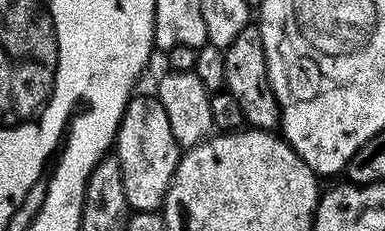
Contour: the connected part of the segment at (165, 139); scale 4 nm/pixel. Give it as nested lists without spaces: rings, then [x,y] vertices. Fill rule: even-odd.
[[[152,93],[140,94],[130,98],[123,112],[115,139],[115,153],[119,168],[123,168],[123,192],[127,192],[130,211],[160,211],[183,151],[171,133],[163,104],[159,104]]]

